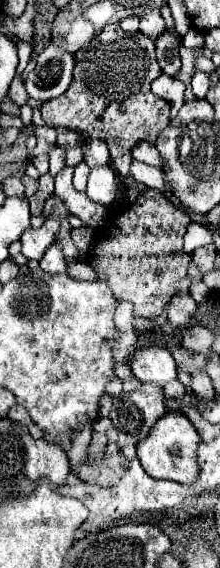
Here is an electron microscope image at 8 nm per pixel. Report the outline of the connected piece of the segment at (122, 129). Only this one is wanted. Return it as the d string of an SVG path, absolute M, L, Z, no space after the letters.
M109 24L97 38L93 38L93 42L89 42L89 46L83 46L81 50L75 52L73 80L59 98L53 98L43 104L43 108L41 108L43 120L49 126L73 128L79 134L83 134L85 140L99 138L101 134L109 134L111 138L119 140L129 150L141 140L155 142L155 138L169 124L169 104L165 100L157 98L149 88L157 76L161 76L161 68L155 58L153 40L141 32L125 34L119 24Z

